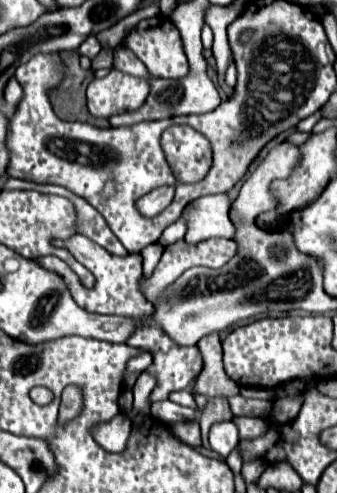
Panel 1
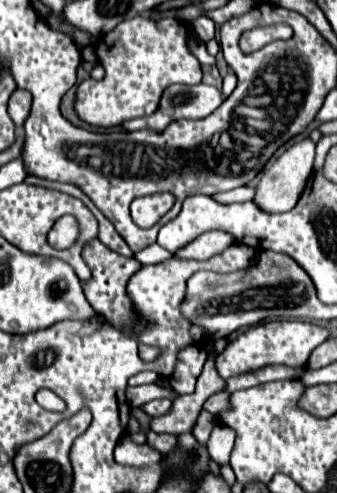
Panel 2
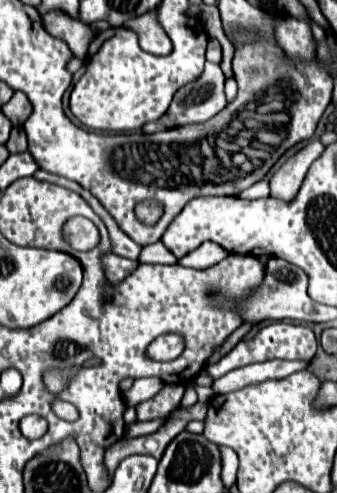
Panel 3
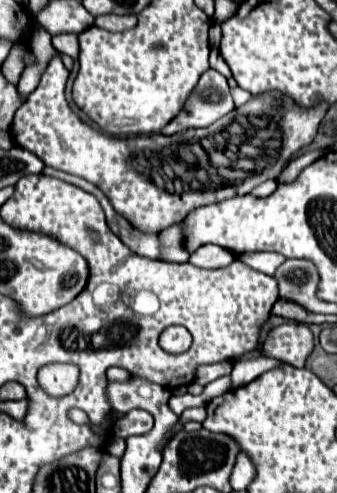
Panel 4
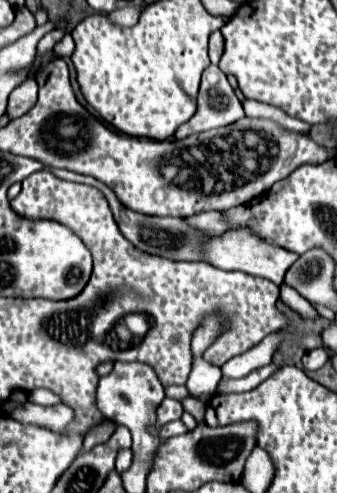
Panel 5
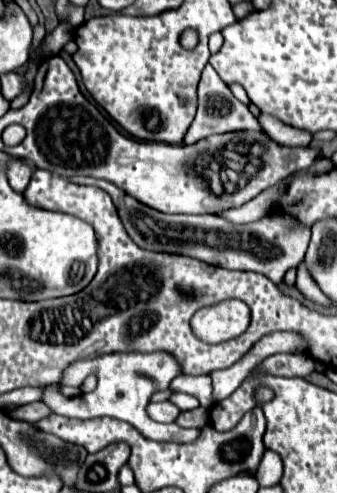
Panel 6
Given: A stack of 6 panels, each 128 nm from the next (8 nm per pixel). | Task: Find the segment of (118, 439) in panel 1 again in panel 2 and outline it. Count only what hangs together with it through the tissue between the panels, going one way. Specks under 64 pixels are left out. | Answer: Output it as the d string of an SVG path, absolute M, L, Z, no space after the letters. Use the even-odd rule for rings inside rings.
M126 435L118 441L118 446L114 449L114 459L122 466L144 468L144 466L158 464L162 460L162 454L154 448L140 448L129 435Z

